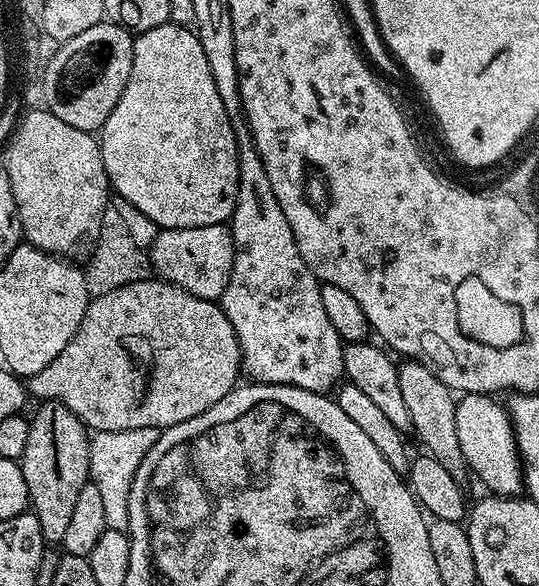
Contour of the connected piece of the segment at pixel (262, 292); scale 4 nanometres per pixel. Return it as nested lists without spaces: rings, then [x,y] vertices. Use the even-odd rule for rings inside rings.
[[[248,141],[240,143],[238,197],[230,220],[230,230],[236,256],[230,281],[220,294],[218,302],[238,337],[241,372],[248,375],[247,378],[253,383],[294,385],[298,389],[331,392],[344,375],[345,342],[338,337],[334,325],[330,325],[326,309],[322,309],[322,284],[306,265],[302,253],[298,253],[290,221],[286,221],[286,213],[282,213],[278,197],[274,197],[270,177],[266,177],[266,167],[262,165],[256,148]]]

